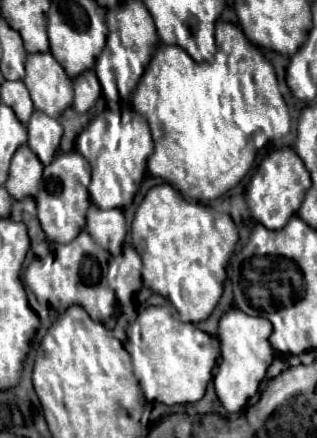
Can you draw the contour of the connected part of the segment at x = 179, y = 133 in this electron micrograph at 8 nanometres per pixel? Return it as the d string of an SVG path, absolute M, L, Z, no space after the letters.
M221 19L215 25L215 43L217 52L215 61L211 63L199 63L177 45L161 43L155 55L151 57L131 99L133 110L147 119L153 133L155 149L147 161L149 173L161 177L163 181L179 189L185 199L195 201L211 201L233 189L255 163L257 151L265 147L267 141L281 139L291 129L289 109L279 91L275 69L271 61L263 57L261 49L255 49L247 41L247 37L243 37L243 31L237 25Z

